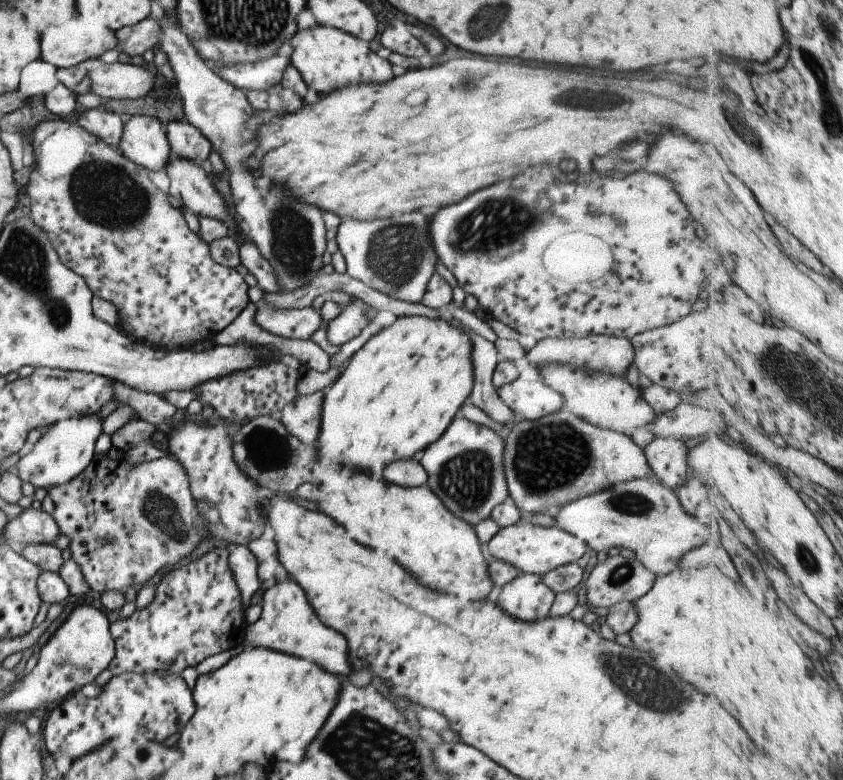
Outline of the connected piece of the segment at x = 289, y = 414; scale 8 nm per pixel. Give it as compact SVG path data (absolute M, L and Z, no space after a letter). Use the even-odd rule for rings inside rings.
M323 390L309 395L298 395L282 408L279 419L290 436L304 444L314 444L320 430L320 406L324 400Z

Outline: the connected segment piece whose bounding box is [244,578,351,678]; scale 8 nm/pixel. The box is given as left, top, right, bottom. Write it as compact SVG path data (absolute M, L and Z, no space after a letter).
M286 578L266 587L261 607L260 618L247 626L247 632L244 634L246 646L262 646L306 658L322 666L322 670L328 670L330 674L338 674L345 678L351 673L346 638L340 632L326 628L318 620L312 606L304 598L304 590L296 581Z

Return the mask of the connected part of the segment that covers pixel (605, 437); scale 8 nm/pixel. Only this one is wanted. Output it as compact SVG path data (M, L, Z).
M558 410L536 420L520 420L506 430L504 439L504 476L516 506L528 514L555 515L560 506L609 490L610 486L652 476L644 451L628 435L596 427L582 418Z

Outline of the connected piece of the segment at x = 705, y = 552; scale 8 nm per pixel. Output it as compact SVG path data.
M723 544L692 548L692 550L688 550L688 554L684 554L684 558L680 558L680 569L706 567L721 568L736 582L743 582L732 556L730 556L728 549Z

